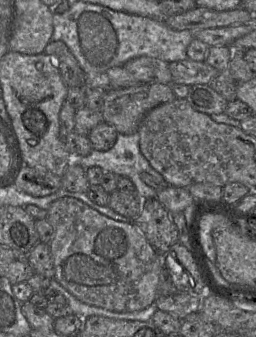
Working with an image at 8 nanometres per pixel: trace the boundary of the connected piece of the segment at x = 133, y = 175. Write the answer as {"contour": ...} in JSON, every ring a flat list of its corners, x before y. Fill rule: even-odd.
{"contour":[[118,134,114,146,107,151,92,150,88,155,74,158,87,169,99,167,104,173,128,177,142,200,156,198,166,185,163,176,151,167,139,148,139,134]]}

